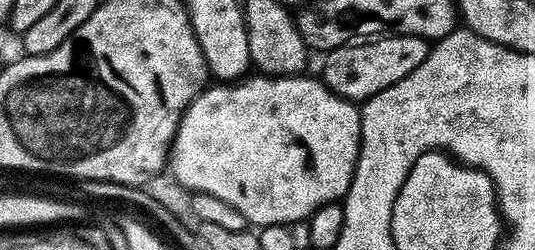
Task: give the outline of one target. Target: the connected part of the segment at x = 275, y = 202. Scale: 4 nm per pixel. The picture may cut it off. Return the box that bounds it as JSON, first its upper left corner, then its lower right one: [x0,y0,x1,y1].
[167,75,360,227]

